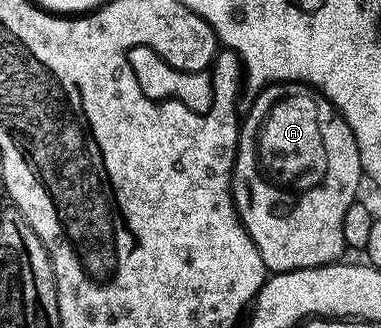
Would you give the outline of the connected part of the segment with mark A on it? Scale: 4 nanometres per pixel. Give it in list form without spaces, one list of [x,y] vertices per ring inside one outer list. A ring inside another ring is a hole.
[[[273,82],[271,86],[265,86],[260,91],[258,98],[261,103],[263,101],[276,103],[269,108],[268,115],[265,116],[261,126],[259,105],[256,104],[247,107],[248,115],[243,115],[240,124],[240,139],[236,145],[236,163],[232,169],[232,199],[236,205],[240,222],[246,228],[250,240],[254,240],[254,244],[264,261],[264,267],[272,274],[281,274],[302,268],[318,268],[331,262],[341,261],[346,249],[342,232],[343,217],[352,202],[357,201],[359,194],[356,193],[360,190],[360,182],[362,183],[358,144],[354,140],[354,132],[350,128],[350,124],[346,124],[343,116],[333,108],[330,99],[324,97],[319,90],[311,86],[304,86],[300,82]]]

